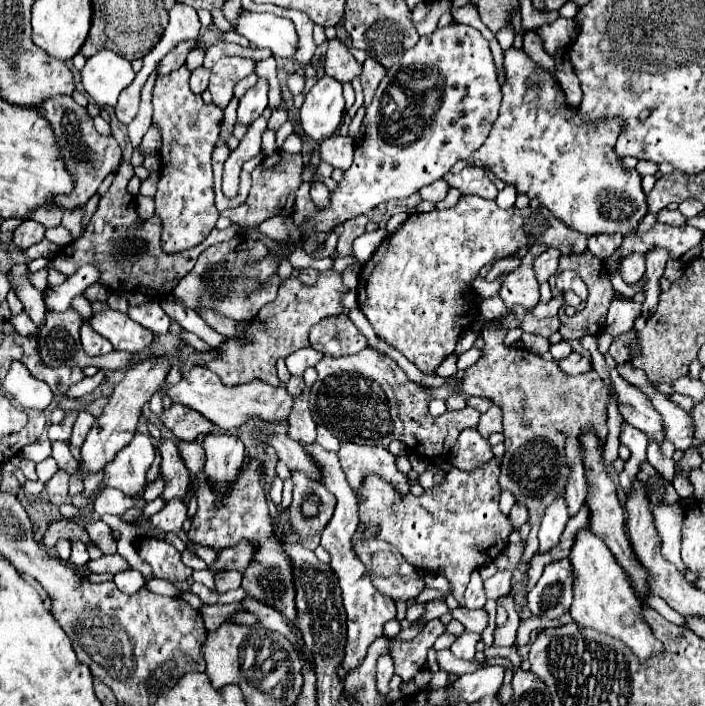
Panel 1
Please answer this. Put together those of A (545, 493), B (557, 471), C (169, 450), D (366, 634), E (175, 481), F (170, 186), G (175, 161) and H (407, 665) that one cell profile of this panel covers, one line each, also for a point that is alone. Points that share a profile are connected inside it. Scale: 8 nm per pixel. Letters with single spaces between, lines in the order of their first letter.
A B
C E
D
F G
H

